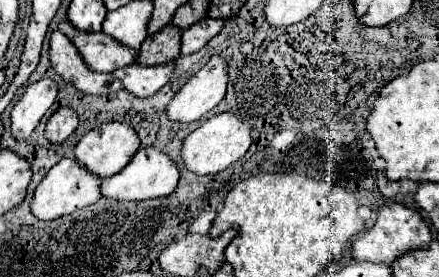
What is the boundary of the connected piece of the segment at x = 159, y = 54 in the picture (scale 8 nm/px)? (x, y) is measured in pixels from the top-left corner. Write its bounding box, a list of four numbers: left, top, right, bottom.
[137,23,181,65]

